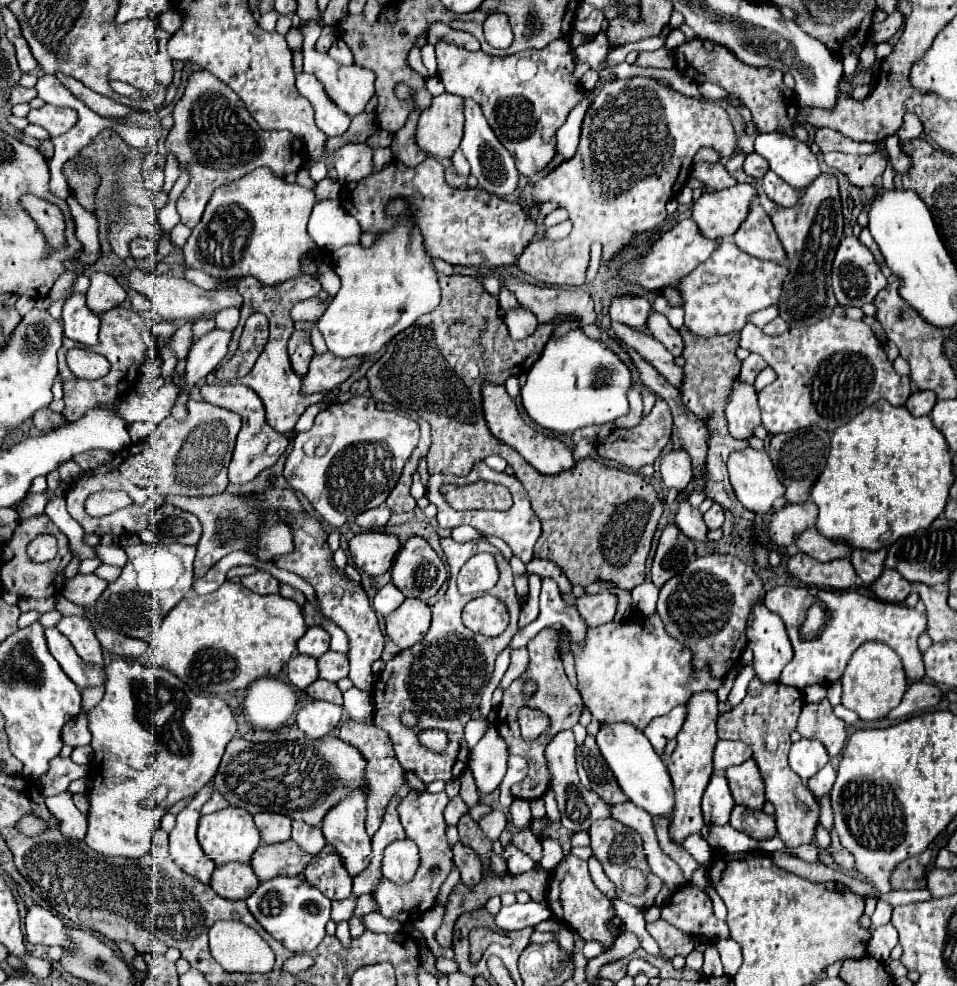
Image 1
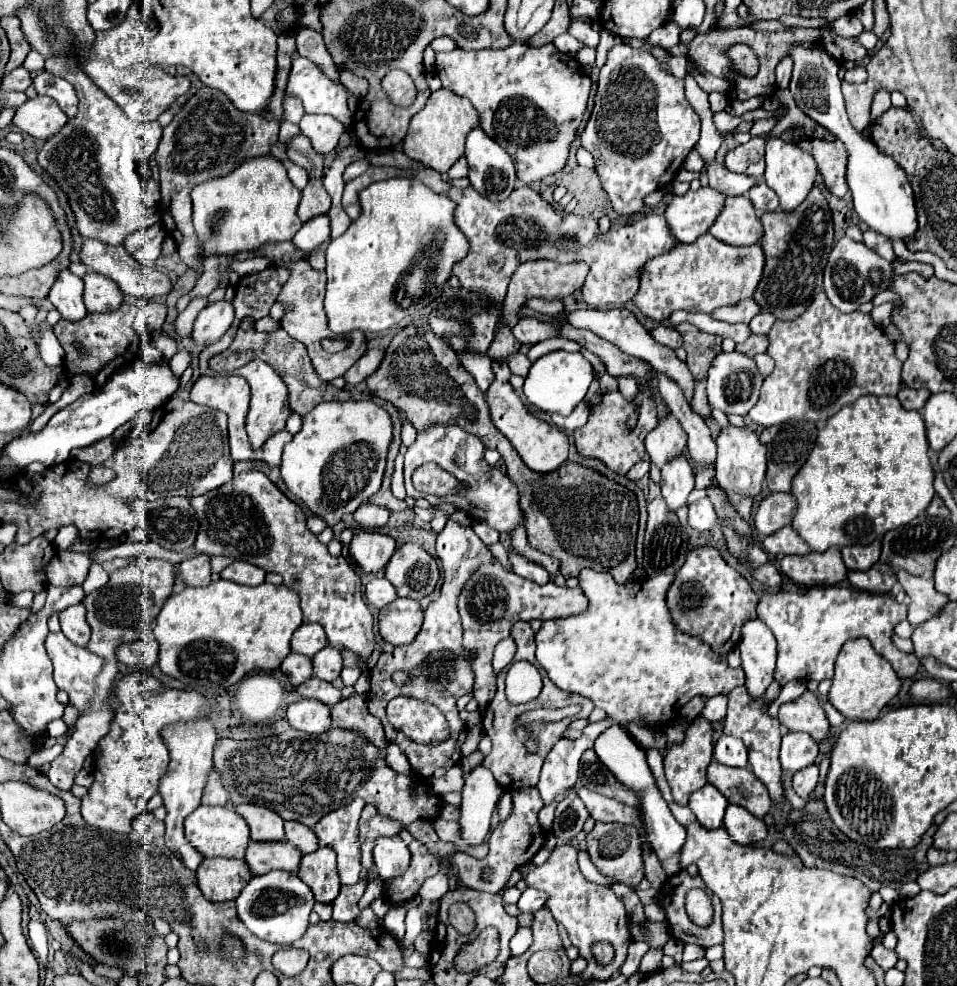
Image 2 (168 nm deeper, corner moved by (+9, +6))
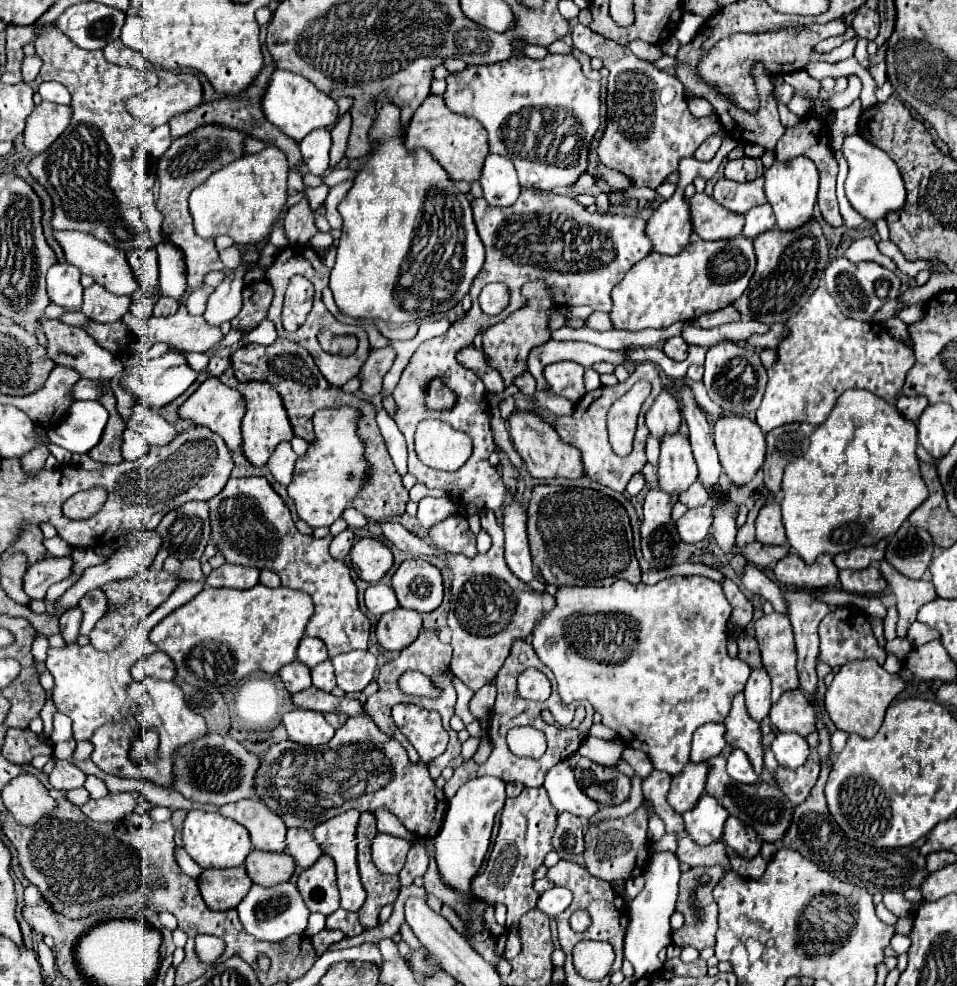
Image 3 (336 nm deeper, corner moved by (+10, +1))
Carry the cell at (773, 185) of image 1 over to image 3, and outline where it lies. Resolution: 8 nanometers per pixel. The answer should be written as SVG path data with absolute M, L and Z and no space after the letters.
M769 203L757 205L745 213L745 229L743 229L745 237L753 239L759 233L769 231L773 227L775 227L775 217L773 217L773 209Z

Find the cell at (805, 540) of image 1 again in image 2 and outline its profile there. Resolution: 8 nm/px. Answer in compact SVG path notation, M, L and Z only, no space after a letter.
M784 526L782 530L762 538L762 548L768 552L768 554L774 554L774 556L784 556L784 554L808 554L810 552L810 546L806 546L806 542L790 528L790 526Z

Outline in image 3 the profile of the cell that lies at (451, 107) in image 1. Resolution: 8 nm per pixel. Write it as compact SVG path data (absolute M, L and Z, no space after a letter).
M429 95L425 103L415 111L407 129L405 147L409 151L425 149L447 171L447 175L453 181L467 181L467 183L479 179L481 165L485 161L485 155L489 153L485 127L477 119L453 113L445 105L441 95Z

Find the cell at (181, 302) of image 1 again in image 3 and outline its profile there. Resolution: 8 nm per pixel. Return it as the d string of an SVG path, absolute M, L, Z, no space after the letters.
M55 231L55 237L65 251L67 263L75 265L85 275L91 275L95 279L95 283L103 285L111 293L115 293L115 295L133 295L135 291L141 289L139 283L135 281L135 277L131 273L131 267L125 259L125 253L121 249L113 249L111 245L105 245L97 237L93 237L89 233L81 233L81 231Z

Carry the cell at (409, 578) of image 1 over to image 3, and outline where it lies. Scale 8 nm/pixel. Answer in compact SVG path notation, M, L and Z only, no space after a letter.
M407 559L391 577L391 587L405 609L433 611L443 601L441 573L425 559Z

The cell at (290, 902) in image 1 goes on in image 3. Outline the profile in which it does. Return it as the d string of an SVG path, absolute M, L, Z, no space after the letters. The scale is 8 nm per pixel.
M291 881L279 883L275 887L253 885L249 893L243 897L243 901L237 905L237 911L239 911L239 919L245 931L261 941L283 941L289 935L303 933L307 927L307 917L309 917L309 909L297 885L293 885Z

